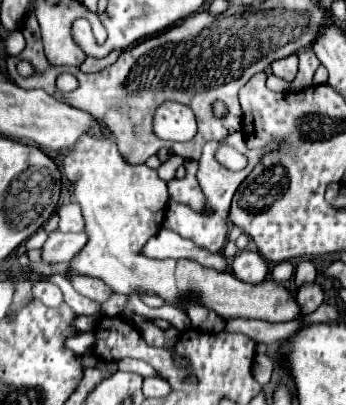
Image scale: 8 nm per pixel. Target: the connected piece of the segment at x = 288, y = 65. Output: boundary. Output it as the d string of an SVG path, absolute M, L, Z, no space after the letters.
M297 54L293 56L287 56L283 60L275 60L271 64L271 72L277 76L277 78L283 78L287 82L291 82L297 74Z

